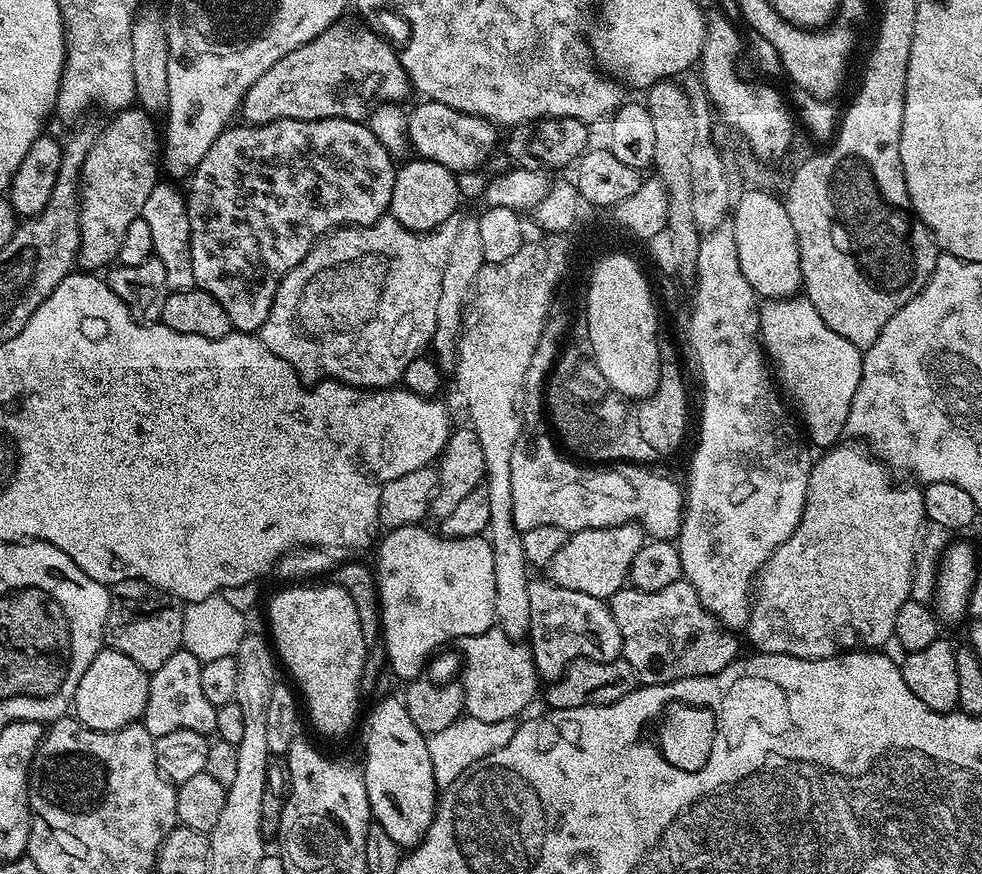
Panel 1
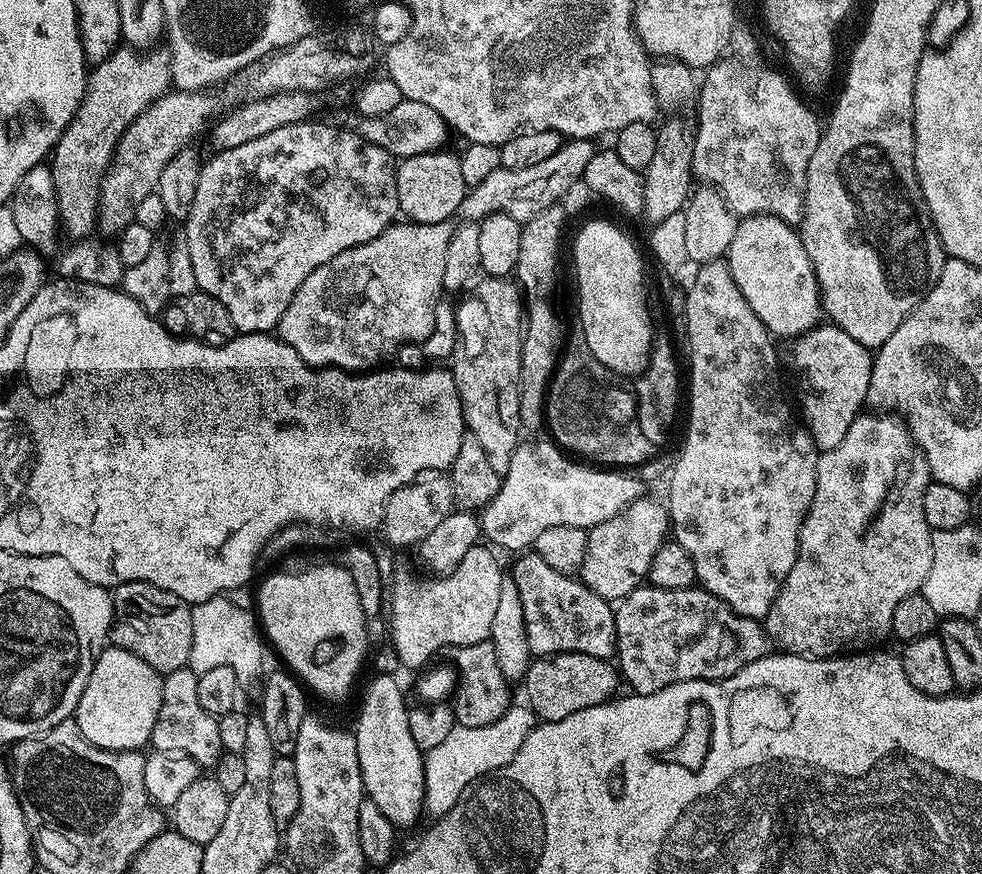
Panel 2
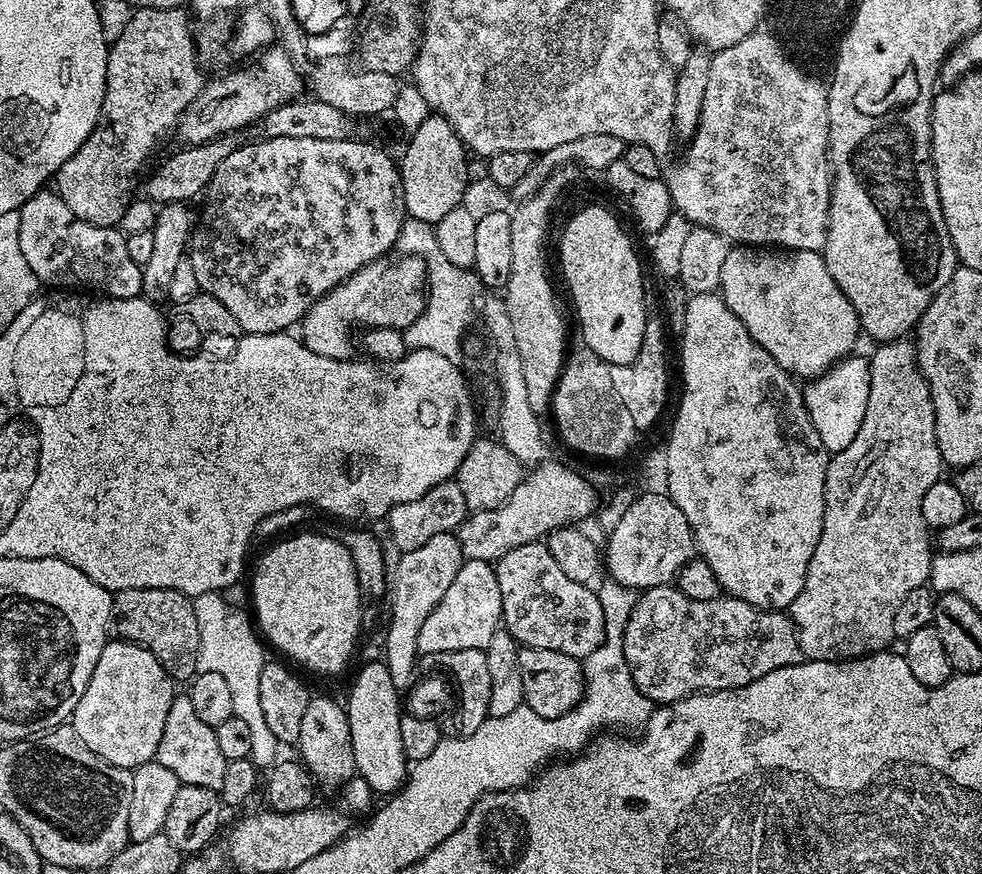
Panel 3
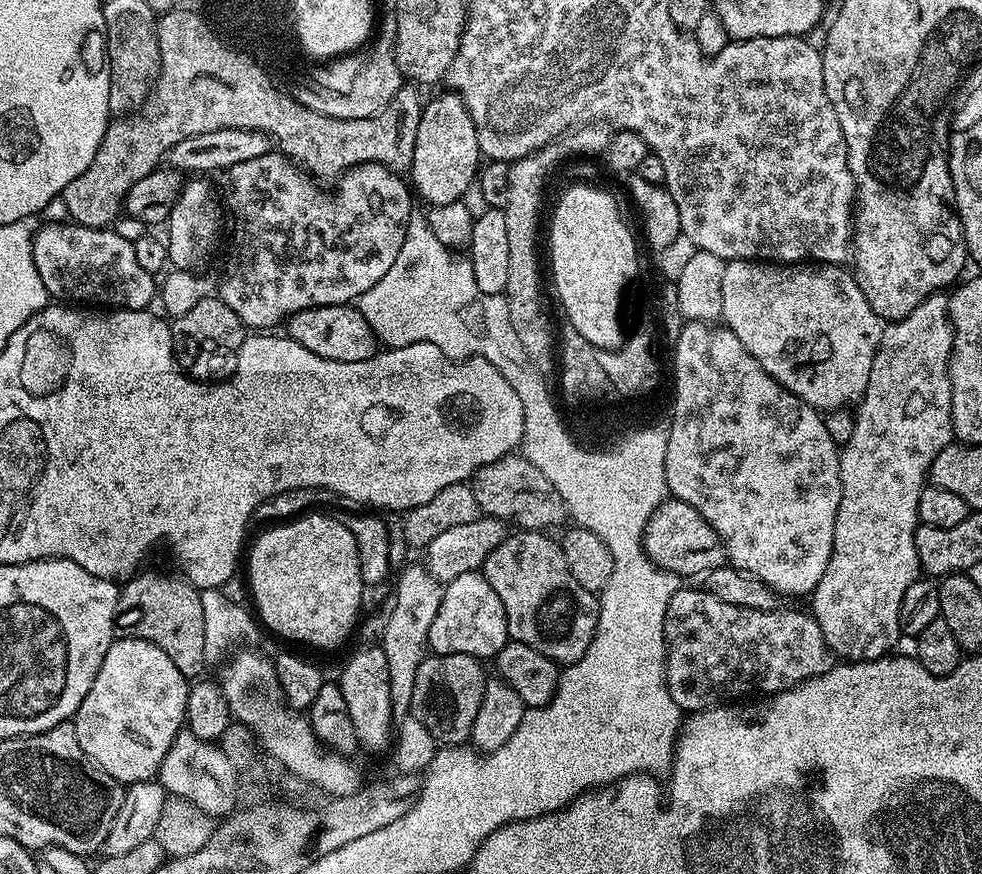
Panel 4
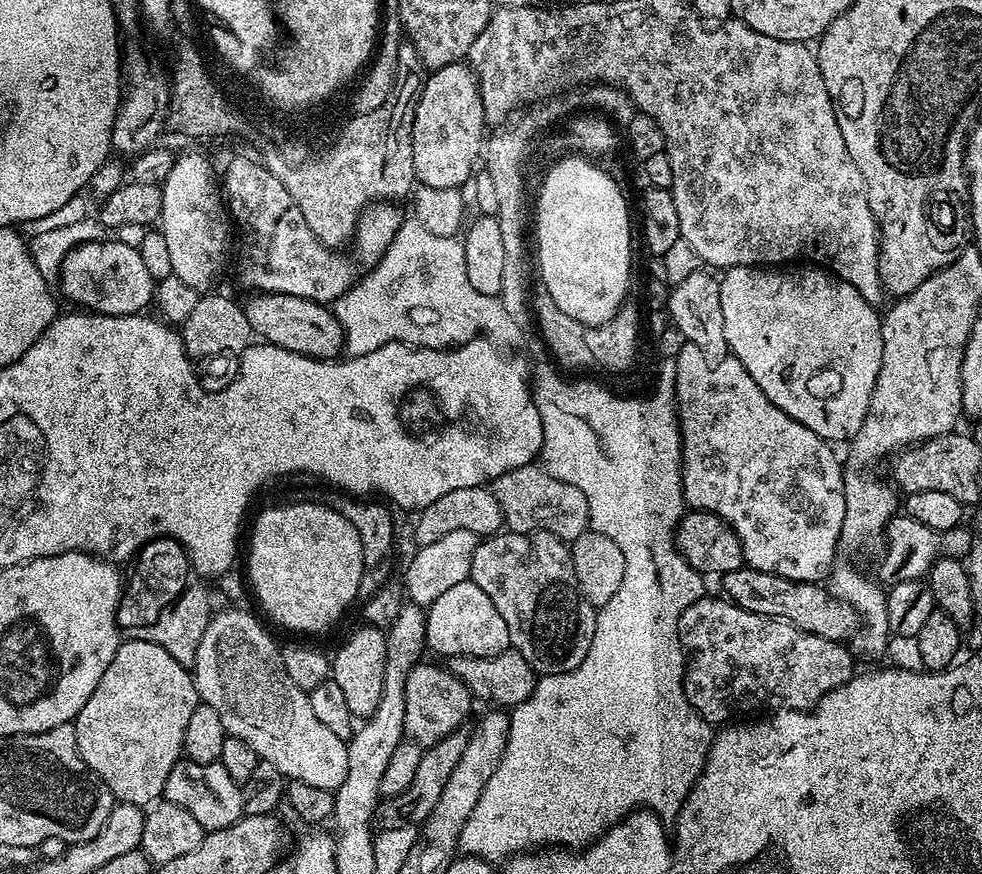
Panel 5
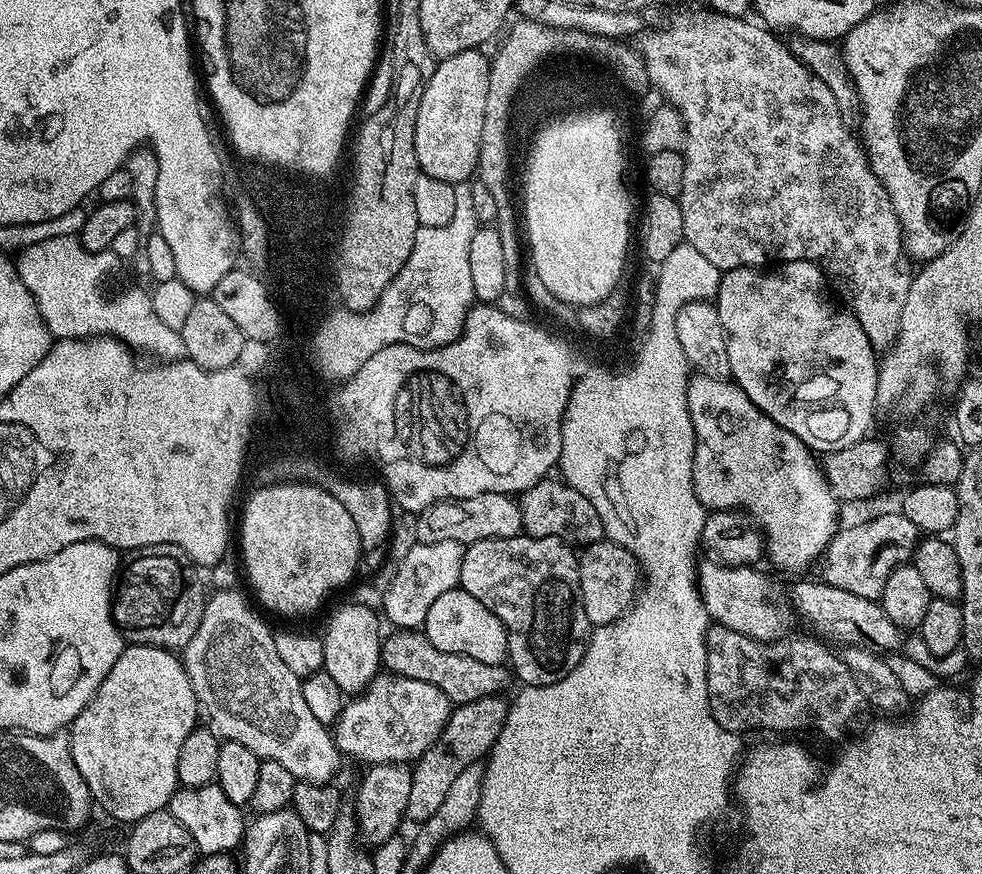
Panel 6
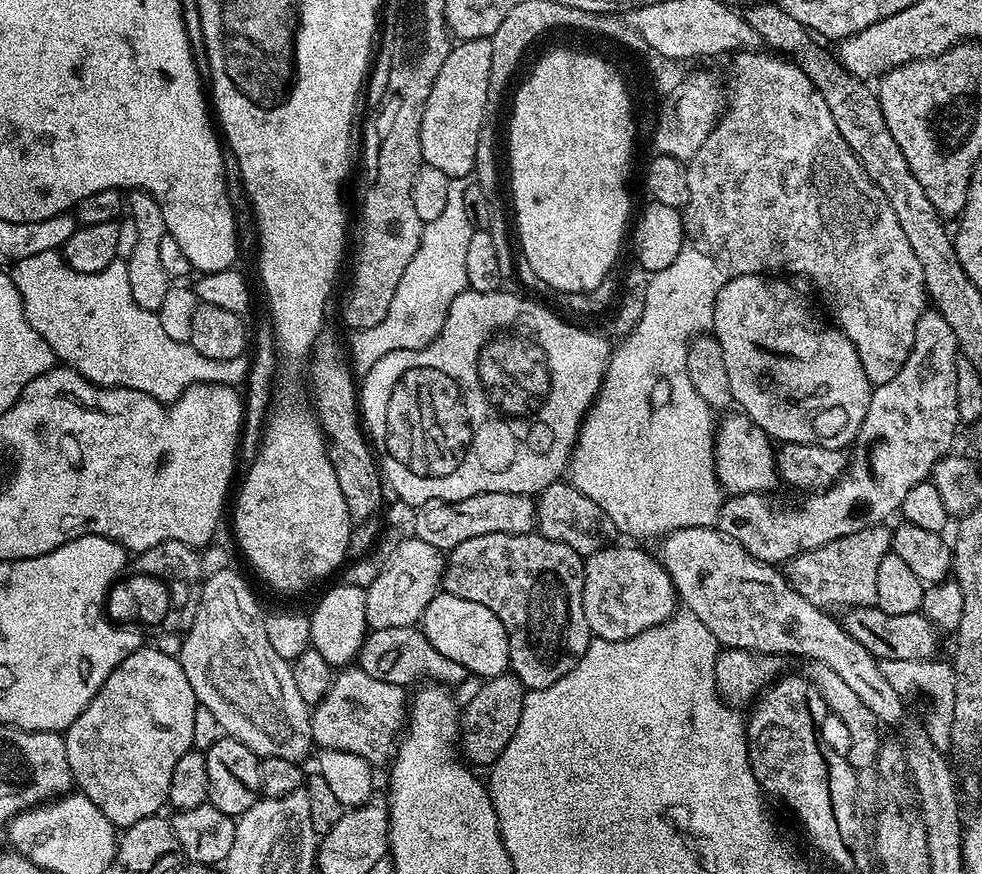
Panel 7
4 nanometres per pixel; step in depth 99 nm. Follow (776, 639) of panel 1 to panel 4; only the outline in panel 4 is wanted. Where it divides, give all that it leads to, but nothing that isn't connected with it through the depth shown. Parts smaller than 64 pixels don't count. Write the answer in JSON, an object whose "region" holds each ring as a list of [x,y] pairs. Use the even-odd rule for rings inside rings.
{"region":[[[936,292],[932,296],[927,296],[906,318],[889,323],[885,327],[884,337],[880,340],[880,349],[876,351],[874,366],[870,370],[870,382],[858,404],[860,413],[857,411],[854,416],[856,425],[852,431],[852,437],[848,444],[843,445],[840,454],[840,505],[834,522],[834,546],[830,554],[830,562],[826,566],[826,574],[822,574],[822,582],[818,582],[818,586],[810,593],[810,601],[812,600],[810,614],[820,627],[822,638],[828,649],[831,650],[833,657],[844,662],[877,660],[879,656],[889,655],[895,649],[892,647],[902,640],[900,630],[902,597],[906,595],[906,590],[910,590],[912,583],[921,579],[922,576],[920,559],[916,550],[916,530],[920,524],[918,498],[926,487],[928,471],[934,458],[938,458],[941,450],[947,444],[953,443],[954,440],[952,434],[952,383],[948,373],[948,361],[952,359],[954,333],[952,322],[948,319],[948,301],[949,297],[944,292]]]}

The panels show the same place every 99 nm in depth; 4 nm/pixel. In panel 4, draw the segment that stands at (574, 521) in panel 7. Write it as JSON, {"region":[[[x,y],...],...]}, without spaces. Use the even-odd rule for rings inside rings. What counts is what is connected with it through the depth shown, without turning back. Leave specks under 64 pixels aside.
{"region":[[[519,455],[504,456],[501,460],[494,461],[493,464],[479,468],[470,483],[474,490],[474,498],[478,498],[478,506],[485,517],[511,522],[515,516],[520,516],[519,527],[524,530],[552,530],[548,528],[569,519],[568,507],[562,502],[562,494],[558,494],[558,490],[554,490],[554,486],[546,482],[546,474],[542,474],[538,466],[534,466]]]}

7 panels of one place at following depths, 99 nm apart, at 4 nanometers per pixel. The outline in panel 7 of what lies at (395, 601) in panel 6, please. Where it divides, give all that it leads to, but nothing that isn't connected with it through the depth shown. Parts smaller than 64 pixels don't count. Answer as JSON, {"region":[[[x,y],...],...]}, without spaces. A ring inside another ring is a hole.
{"region":[[[415,538],[402,542],[402,546],[390,554],[378,578],[366,589],[365,616],[369,629],[419,625],[426,606],[430,606],[437,592],[441,591],[445,563],[445,553],[430,546],[430,542]]]}

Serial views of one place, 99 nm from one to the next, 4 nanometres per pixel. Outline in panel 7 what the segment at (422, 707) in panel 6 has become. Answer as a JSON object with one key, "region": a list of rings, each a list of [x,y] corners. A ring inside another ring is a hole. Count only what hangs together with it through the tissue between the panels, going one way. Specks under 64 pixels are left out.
{"region":[[[358,666],[337,671],[330,690],[311,709],[312,739],[321,749],[346,750],[379,766],[394,752],[394,741],[401,735],[402,721],[410,707],[409,697],[399,684],[378,682]]]}

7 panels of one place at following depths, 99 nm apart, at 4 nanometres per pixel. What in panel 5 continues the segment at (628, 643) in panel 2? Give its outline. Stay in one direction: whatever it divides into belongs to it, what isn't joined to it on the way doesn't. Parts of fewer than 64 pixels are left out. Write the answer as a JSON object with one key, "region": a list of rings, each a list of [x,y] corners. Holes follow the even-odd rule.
{"region":[[[711,594],[705,595],[703,598],[694,601],[690,606],[686,606],[686,610],[682,610],[682,614],[678,618],[680,644],[686,653],[684,693],[690,702],[690,706],[694,706],[697,714],[703,720],[707,720],[709,724],[720,726],[725,722],[731,721],[733,718],[739,717],[736,716],[739,712],[756,712],[759,708],[768,708],[767,710],[811,710],[816,707],[817,702],[826,694],[830,694],[830,690],[842,686],[854,675],[854,668],[852,668],[854,657],[841,641],[831,640],[830,638],[818,638],[818,634],[810,634],[806,630],[798,630],[798,626],[794,626],[785,620],[770,618],[762,614],[754,614],[750,610],[742,610],[737,604],[732,603],[727,598],[719,599],[715,600]]]}

